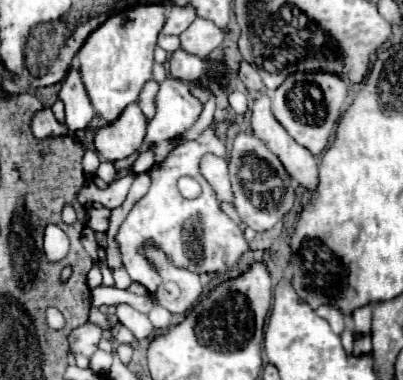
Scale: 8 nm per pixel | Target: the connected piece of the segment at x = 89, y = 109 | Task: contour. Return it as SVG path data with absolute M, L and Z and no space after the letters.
M70 70L68 76L62 80L60 100L64 102L66 108L66 126L72 132L84 130L94 118L94 106L84 88L80 70Z

